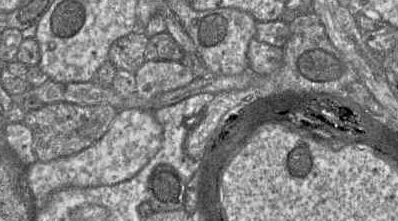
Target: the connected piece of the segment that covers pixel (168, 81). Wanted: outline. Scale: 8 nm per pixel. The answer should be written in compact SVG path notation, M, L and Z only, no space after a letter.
M145 61L135 72L135 93L152 99L157 95L176 90L195 79L191 70L177 61Z

